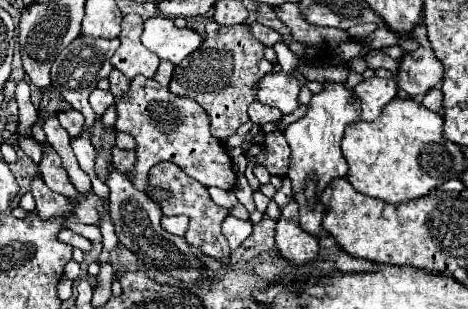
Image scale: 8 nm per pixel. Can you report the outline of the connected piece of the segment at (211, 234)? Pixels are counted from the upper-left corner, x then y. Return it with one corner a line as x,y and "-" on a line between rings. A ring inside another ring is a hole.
156,164
156,168
152,168
152,172
148,172
148,186
150,186
150,190
160,188
160,190
170,192
170,196
166,200
156,200
156,204
160,206
164,216
184,214
190,218
188,230
184,234
184,238
188,240
190,246
198,248
202,254
212,256
216,260
226,260
230,256
228,240
220,232
220,224
228,216
228,210
222,206
216,206
212,202
204,184
200,184
198,180
192,180
190,176
184,176
184,172
180,172
180,168
176,168
174,164

